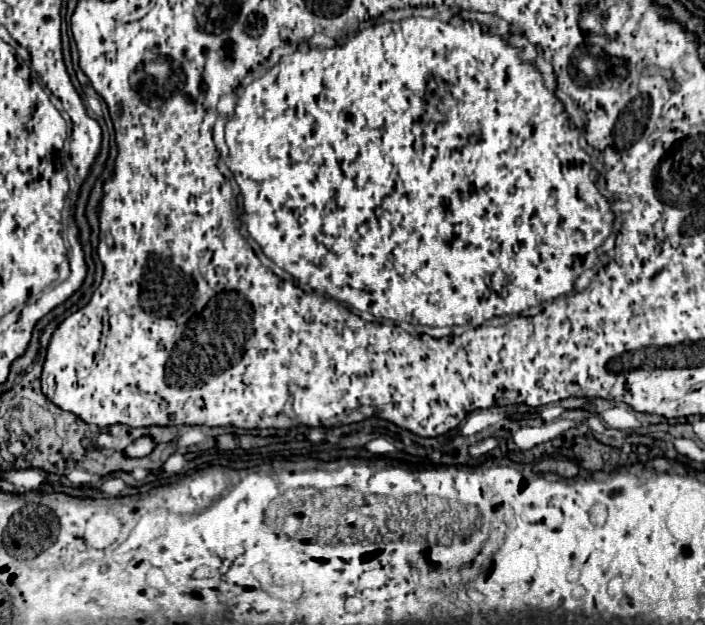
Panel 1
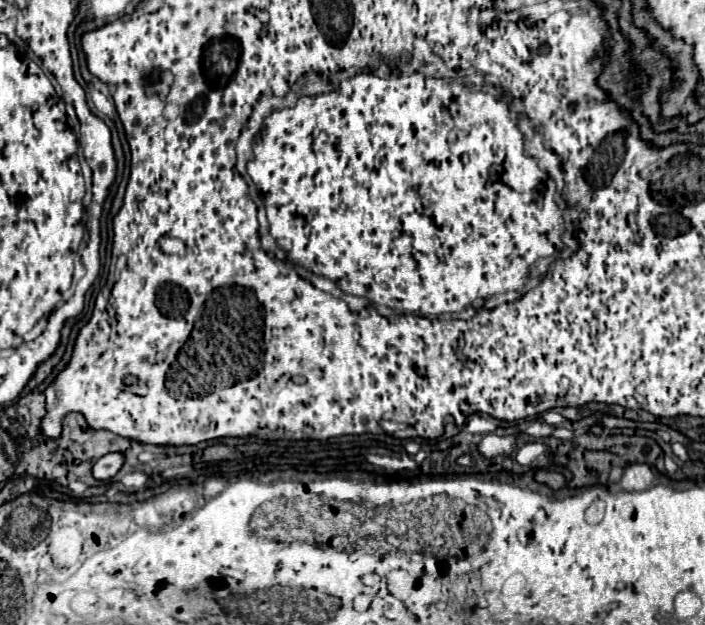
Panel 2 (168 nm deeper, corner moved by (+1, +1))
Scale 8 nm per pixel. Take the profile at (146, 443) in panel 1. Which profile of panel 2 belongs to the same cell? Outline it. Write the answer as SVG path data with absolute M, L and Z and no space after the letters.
M121 452L105 454L103 458L99 458L99 460L95 462L95 466L93 466L93 476L95 476L97 480L109 480L109 478L113 478L113 476L121 470L123 462L125 462L125 456L123 456Z

